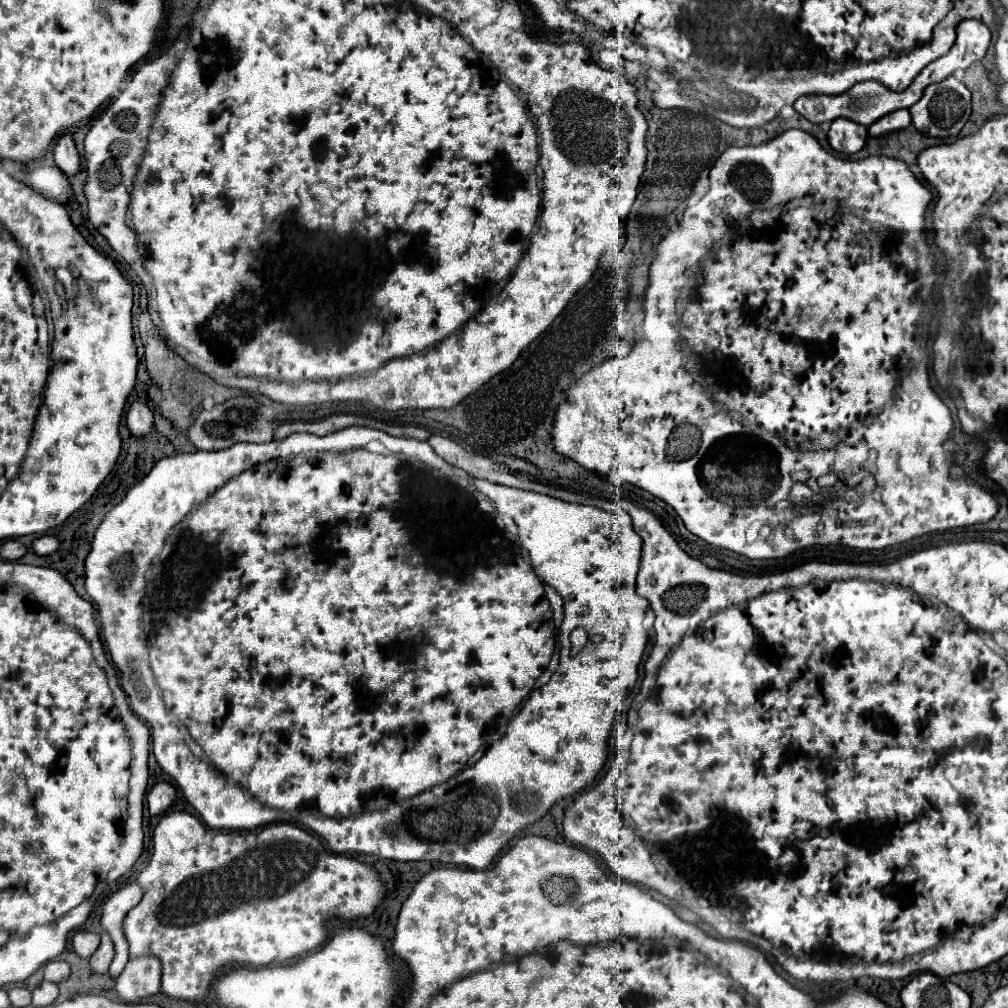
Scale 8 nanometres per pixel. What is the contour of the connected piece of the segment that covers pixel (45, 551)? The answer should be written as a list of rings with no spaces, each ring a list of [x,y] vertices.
[[[42,535],[32,543],[32,549],[36,555],[50,555],[54,551],[58,551],[60,541],[54,535]]]

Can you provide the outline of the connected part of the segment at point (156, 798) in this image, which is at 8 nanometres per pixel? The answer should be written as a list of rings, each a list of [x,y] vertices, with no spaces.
[[[156,783],[148,789],[146,801],[148,801],[148,811],[150,815],[160,815],[166,809],[170,809],[170,805],[176,799],[176,789],[170,783]]]

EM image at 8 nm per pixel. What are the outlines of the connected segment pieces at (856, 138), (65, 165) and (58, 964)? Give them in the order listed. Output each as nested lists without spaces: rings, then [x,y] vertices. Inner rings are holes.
[[[844,117],[834,119],[828,131],[828,141],[832,149],[838,153],[846,153],[846,155],[858,153],[866,145],[866,139],[868,139],[866,127]]]
[[[70,133],[58,137],[58,143],[54,147],[54,161],[66,175],[74,175],[80,171],[80,157]]]
[[[50,961],[44,967],[44,979],[68,979],[70,977],[70,965],[66,961]]]

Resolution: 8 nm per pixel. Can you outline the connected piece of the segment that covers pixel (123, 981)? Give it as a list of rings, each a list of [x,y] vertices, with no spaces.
[[[140,957],[128,961],[122,975],[116,979],[116,993],[124,1003],[136,1003],[160,991],[160,961]]]

